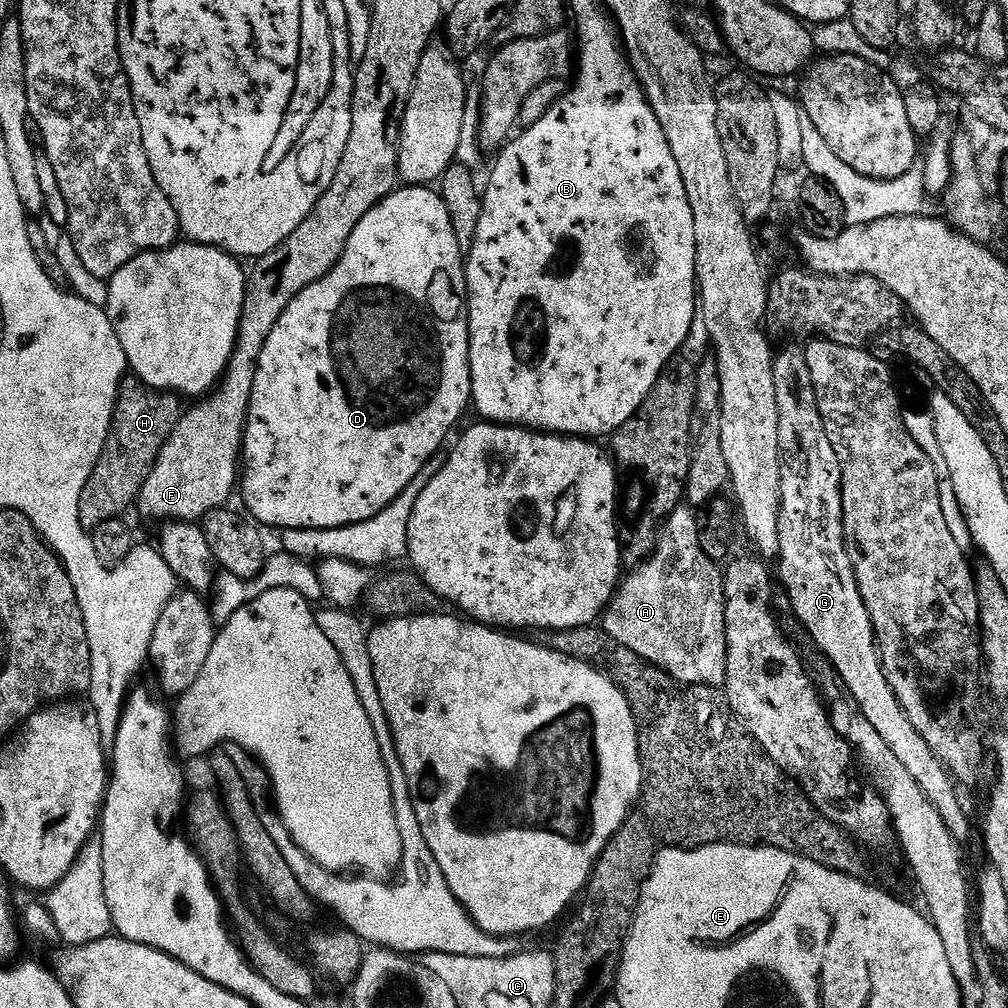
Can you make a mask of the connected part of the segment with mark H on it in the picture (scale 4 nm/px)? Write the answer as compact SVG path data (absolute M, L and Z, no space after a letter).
M135 378L125 379L121 384L108 447L100 455L90 482L86 482L82 490L80 521L85 528L95 530L104 522L123 517L124 511L137 503L146 478L154 470L156 459L178 426L182 415L180 403L179 395L157 392Z

